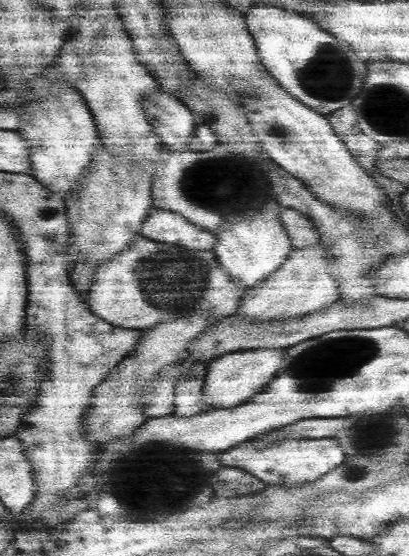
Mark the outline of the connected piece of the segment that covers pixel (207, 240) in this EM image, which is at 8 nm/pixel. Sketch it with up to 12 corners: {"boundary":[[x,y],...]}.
{"boundary":[[151,209],[139,234],[193,249],[214,249],[215,235],[173,211]]}

